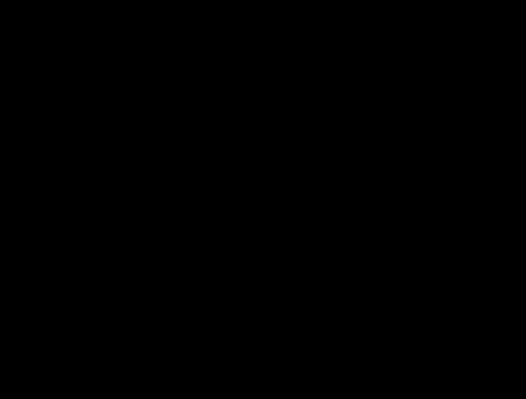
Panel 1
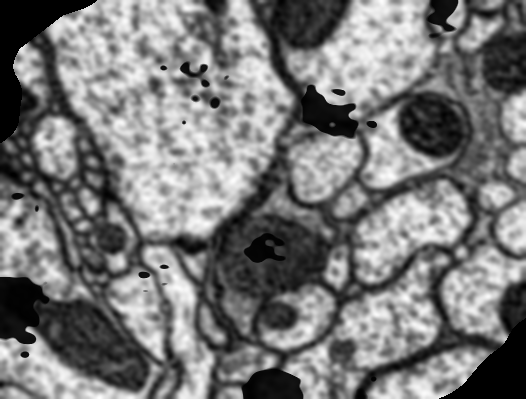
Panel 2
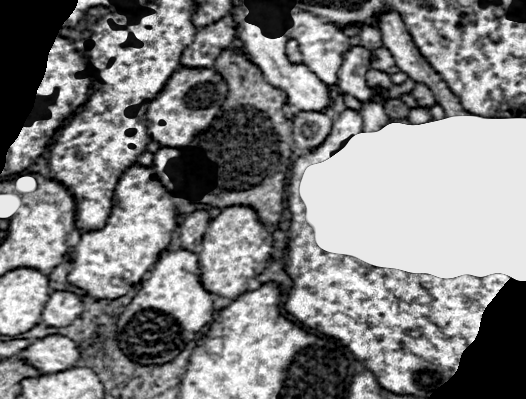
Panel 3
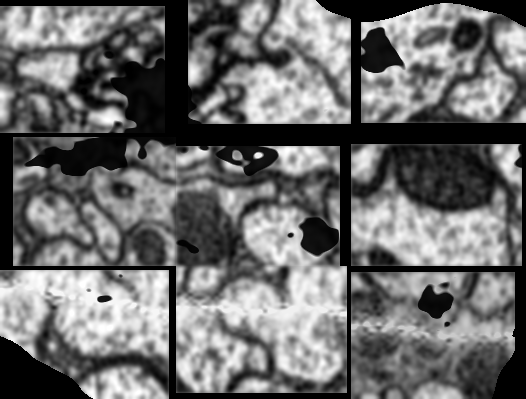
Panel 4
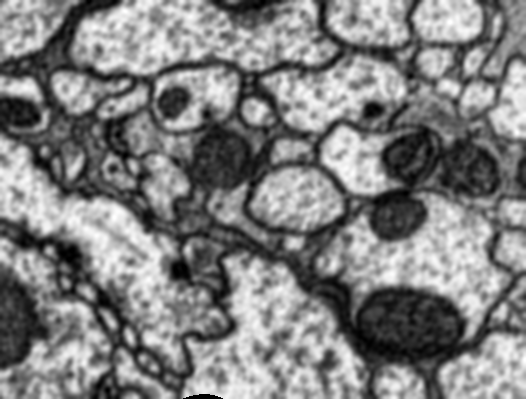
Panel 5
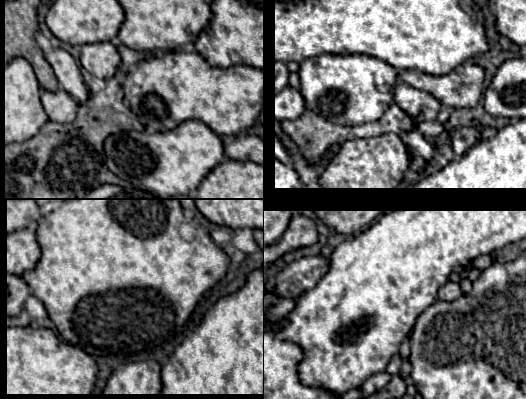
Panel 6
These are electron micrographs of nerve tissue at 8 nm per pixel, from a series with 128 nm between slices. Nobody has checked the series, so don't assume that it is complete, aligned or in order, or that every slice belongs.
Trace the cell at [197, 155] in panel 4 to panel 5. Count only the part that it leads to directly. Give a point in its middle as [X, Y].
[201, 254]

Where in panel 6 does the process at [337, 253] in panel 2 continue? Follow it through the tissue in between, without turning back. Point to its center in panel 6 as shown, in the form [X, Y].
[289, 105]

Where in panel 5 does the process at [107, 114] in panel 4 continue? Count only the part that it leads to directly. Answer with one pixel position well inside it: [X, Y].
[73, 164]

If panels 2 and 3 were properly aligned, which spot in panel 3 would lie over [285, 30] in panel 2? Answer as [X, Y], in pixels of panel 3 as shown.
[323, 359]

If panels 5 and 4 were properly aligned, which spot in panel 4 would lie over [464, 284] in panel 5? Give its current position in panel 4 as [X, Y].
[469, 235]

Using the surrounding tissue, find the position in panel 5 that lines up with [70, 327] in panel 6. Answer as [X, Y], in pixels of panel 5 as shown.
[461, 332]

